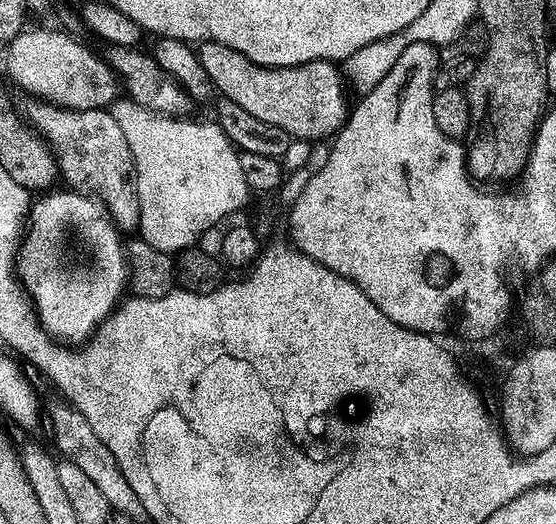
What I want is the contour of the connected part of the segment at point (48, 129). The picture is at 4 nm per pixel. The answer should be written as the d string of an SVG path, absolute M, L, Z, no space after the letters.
M51 103L41 104L36 113L40 137L55 154L59 176L69 190L95 195L112 219L117 230L139 230L140 204L136 186L136 168L122 135L122 127L114 123L114 115L103 109L62 109Z

